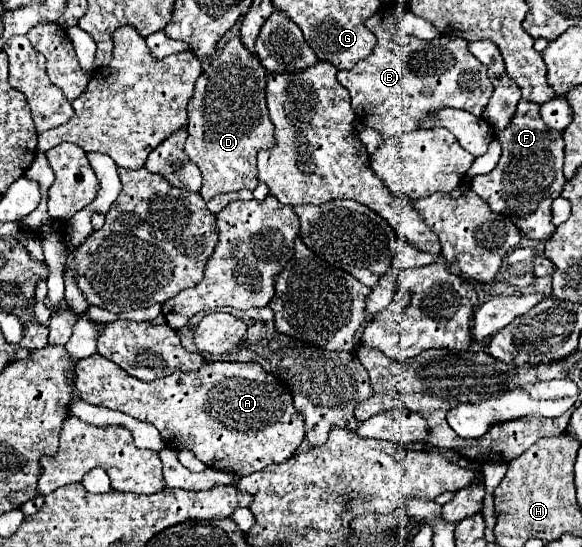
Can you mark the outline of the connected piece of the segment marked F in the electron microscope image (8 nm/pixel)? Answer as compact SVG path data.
M520 101L518 111L506 129L496 131L502 143L502 157L494 171L472 179L472 191L476 191L496 213L506 215L516 227L536 241L546 241L554 235L550 205L554 195L560 195L566 183L562 173L564 141L558 131L548 129L540 119L540 107L530 101Z

